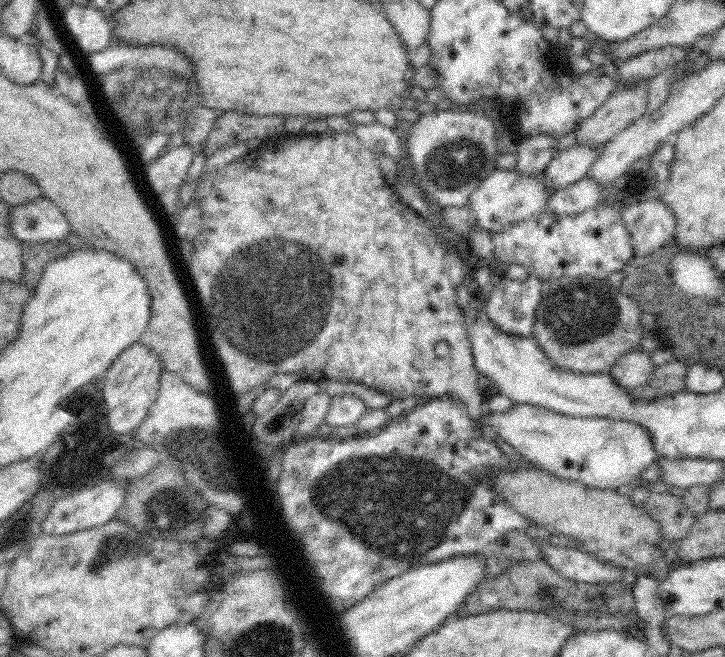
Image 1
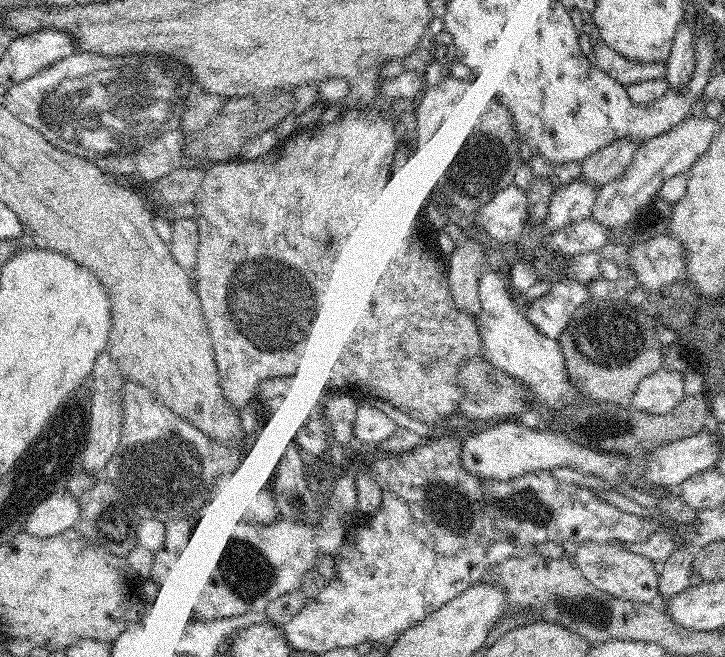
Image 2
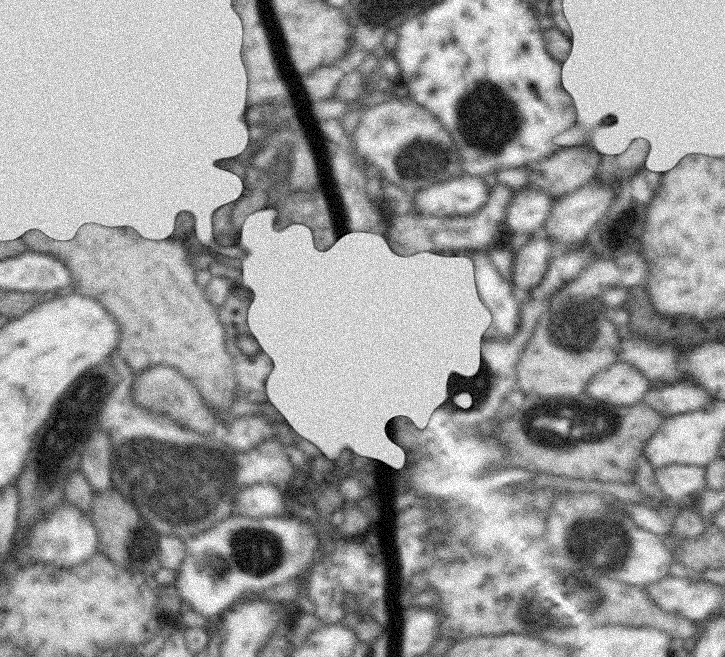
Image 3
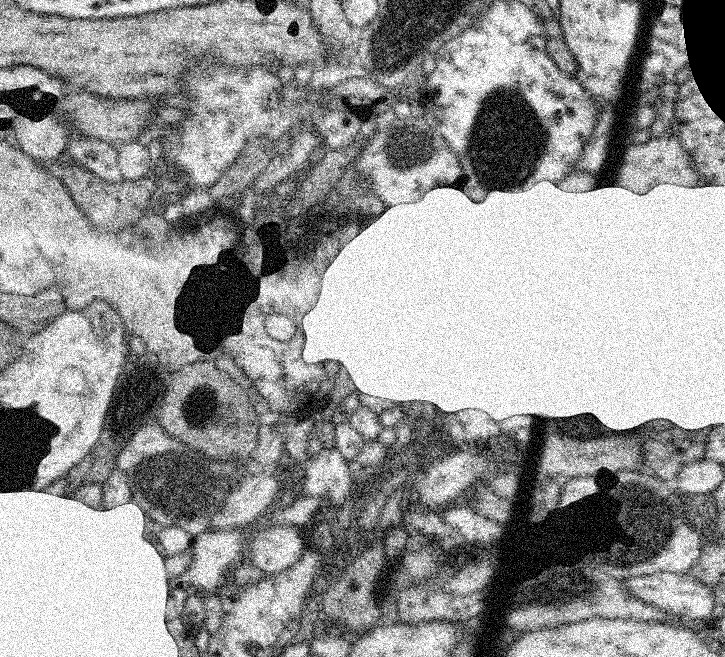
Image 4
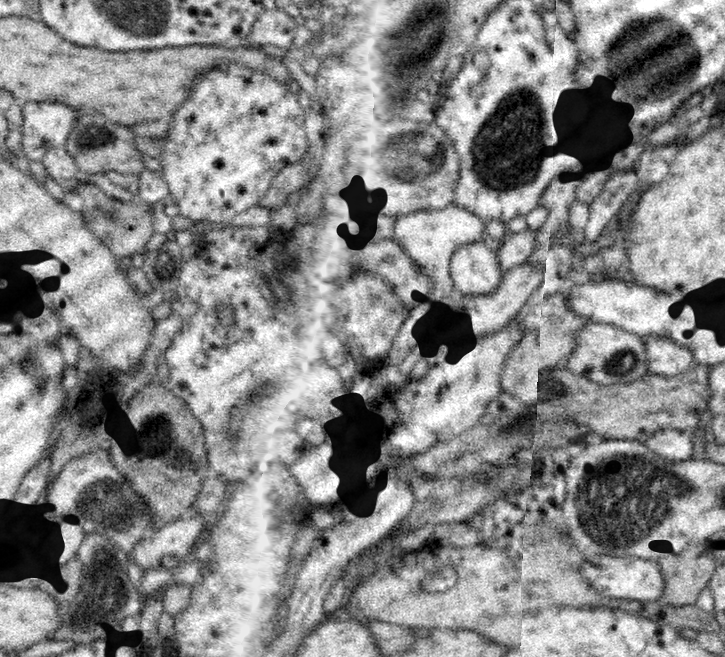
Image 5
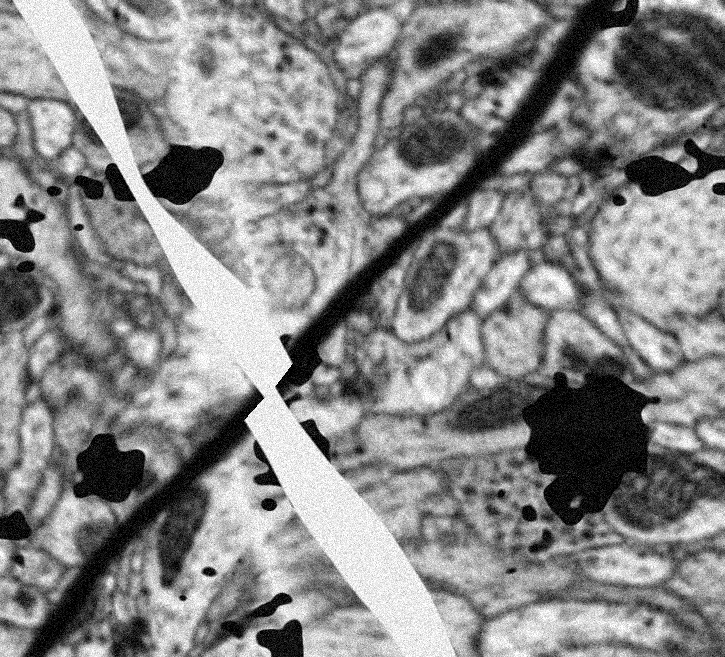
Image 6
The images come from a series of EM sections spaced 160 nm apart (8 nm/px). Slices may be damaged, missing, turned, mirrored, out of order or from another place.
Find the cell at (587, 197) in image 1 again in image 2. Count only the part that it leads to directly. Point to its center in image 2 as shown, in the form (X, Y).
(587, 235)

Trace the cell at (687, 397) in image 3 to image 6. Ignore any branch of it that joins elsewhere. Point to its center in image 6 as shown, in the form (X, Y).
(657, 350)

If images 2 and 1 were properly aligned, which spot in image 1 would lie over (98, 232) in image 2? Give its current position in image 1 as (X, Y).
(139, 237)

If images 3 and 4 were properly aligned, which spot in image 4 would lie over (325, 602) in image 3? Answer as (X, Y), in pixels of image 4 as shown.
(322, 599)

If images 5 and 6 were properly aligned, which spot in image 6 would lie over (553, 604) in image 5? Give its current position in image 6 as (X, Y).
(571, 593)

